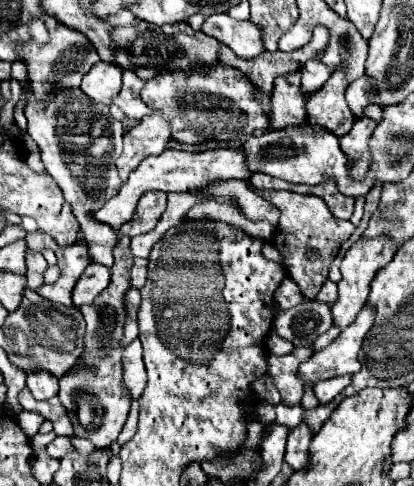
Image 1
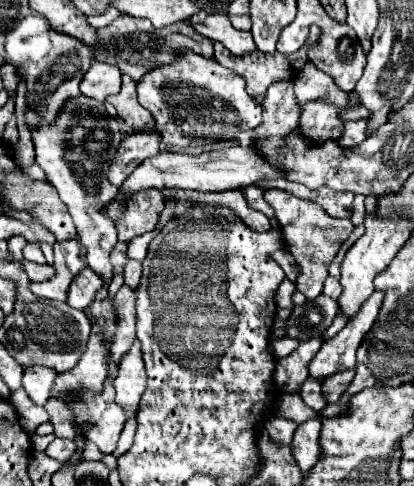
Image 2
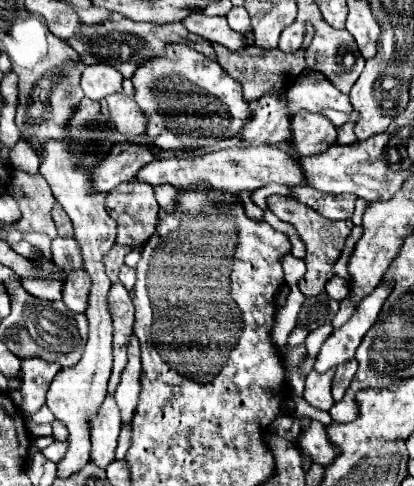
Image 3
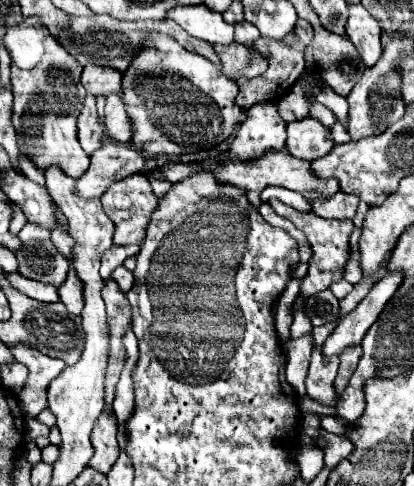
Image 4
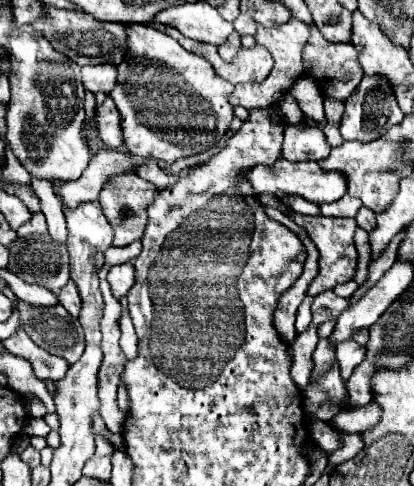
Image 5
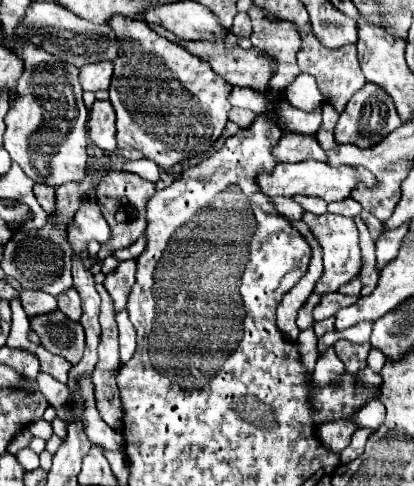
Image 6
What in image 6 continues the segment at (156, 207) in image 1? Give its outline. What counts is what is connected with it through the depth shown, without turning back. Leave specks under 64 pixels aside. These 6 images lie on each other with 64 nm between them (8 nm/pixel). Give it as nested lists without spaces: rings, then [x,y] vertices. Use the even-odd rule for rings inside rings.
[[[106,170],[106,176],[98,184],[94,198],[100,204],[100,210],[106,218],[106,222],[110,224],[112,236],[110,236],[110,242],[100,248],[100,254],[98,254],[100,258],[106,258],[112,250],[130,246],[134,240],[138,240],[144,234],[144,230],[146,230],[146,202],[154,196],[154,192],[156,192],[156,186],[152,182],[140,178],[132,172]]]

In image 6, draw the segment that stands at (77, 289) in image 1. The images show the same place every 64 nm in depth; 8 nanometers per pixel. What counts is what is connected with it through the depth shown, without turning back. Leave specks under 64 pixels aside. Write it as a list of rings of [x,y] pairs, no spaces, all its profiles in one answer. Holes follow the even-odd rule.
[[[68,288],[58,296],[58,308],[70,318],[70,320],[80,320],[80,296],[74,288]]]

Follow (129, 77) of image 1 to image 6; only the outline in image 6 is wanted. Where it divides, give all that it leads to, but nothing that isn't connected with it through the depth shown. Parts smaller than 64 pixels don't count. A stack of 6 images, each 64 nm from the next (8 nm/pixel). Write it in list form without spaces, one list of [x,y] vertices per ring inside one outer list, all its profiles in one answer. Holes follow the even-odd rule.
[[[110,100],[94,102],[90,120],[88,120],[88,132],[90,132],[90,140],[98,148],[102,148],[106,152],[116,150],[116,112],[114,112]]]

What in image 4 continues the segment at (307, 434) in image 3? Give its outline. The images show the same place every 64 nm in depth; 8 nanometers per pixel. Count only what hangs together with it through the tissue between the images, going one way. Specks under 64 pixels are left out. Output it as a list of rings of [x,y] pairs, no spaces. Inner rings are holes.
[[[318,428],[314,444],[324,452],[324,466],[328,468],[334,468],[352,450],[352,444],[348,444],[348,440],[340,440],[340,436],[330,434],[324,428]]]

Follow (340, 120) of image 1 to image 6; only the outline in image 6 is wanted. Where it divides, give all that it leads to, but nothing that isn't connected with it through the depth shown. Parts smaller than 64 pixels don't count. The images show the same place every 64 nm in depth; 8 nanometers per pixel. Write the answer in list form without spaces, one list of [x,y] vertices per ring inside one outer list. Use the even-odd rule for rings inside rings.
[[[286,132],[276,146],[278,162],[302,162],[302,160],[318,160],[326,162],[326,152],[320,148],[314,134],[296,134]]]

